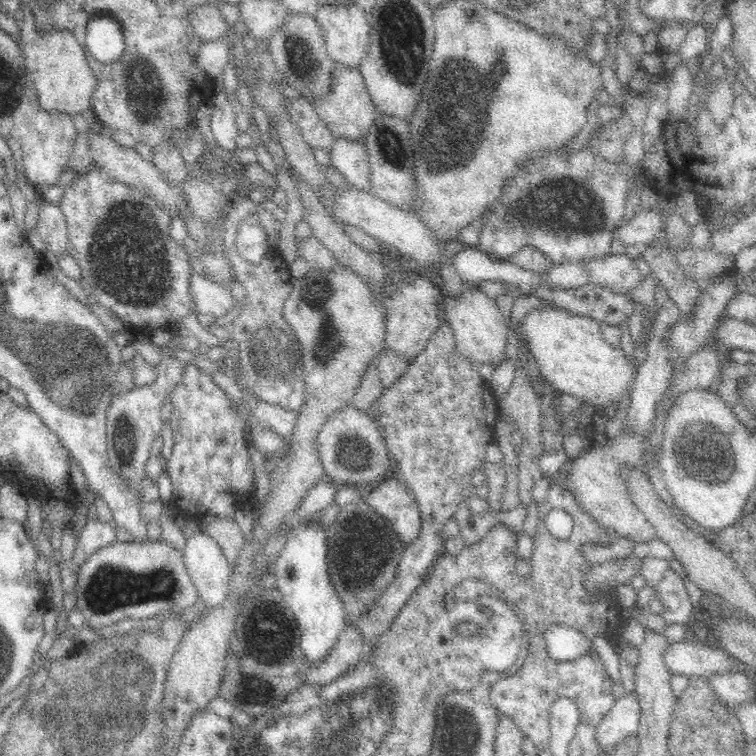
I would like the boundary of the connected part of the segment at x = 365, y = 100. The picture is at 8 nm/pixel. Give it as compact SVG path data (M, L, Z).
M333 63L328 90L323 95L314 95L309 98L311 99L312 108L316 111L318 118L324 123L326 128L329 128L332 131L334 137L342 139L365 139L367 128L372 122L373 110L375 109L375 106L365 89L358 68L348 67L340 63Z

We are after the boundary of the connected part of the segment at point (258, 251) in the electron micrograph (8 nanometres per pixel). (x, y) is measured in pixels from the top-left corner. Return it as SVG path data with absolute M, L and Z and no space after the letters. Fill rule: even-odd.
M254 215L250 216L237 230L236 251L246 263L256 265L264 258L265 232L258 216Z

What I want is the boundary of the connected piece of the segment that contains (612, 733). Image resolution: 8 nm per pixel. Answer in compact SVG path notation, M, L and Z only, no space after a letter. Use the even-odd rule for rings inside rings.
M635 694L620 695L612 712L602 720L596 732L596 743L604 752L610 752L622 740L637 735L640 724L640 706Z

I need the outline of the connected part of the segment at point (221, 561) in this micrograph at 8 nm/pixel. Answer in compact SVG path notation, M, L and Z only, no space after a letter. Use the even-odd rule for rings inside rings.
M196 531L183 544L184 564L205 606L222 604L229 589L231 566L219 544Z

